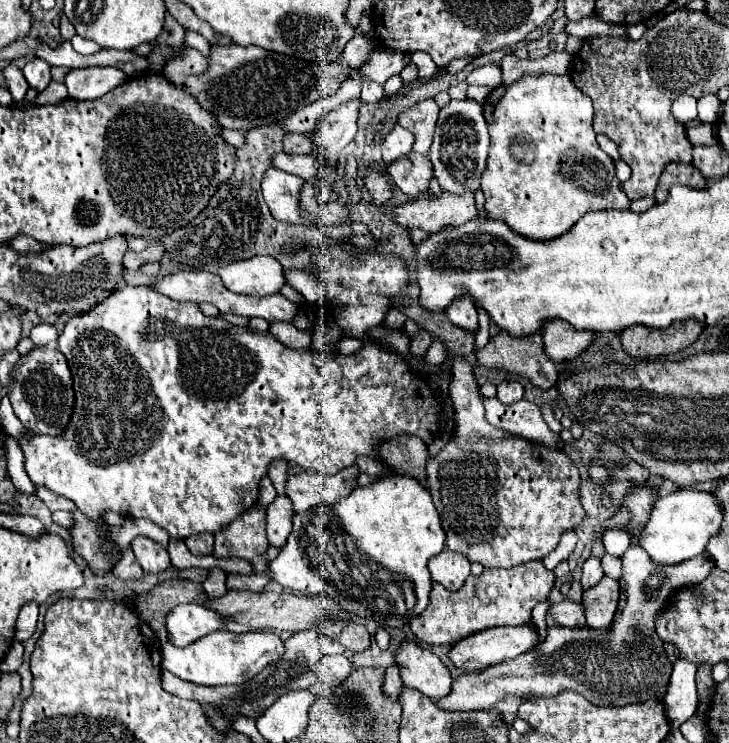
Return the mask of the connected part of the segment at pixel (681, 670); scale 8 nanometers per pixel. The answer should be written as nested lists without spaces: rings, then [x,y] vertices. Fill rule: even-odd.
[[[682,659],[674,661],[668,693],[664,697],[666,717],[670,719],[672,727],[680,727],[696,713],[698,693],[694,685],[694,673],[696,673],[696,665],[692,665],[690,661],[682,661]]]

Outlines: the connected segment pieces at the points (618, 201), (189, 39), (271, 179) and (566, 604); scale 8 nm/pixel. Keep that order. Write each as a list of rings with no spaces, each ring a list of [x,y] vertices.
[[[528,75],[522,77],[520,81],[512,83],[512,85],[498,85],[484,101],[484,119],[488,123],[488,131],[490,131],[490,153],[488,153],[488,161],[486,161],[486,169],[484,169],[484,177],[480,179],[480,187],[484,191],[486,197],[486,209],[488,215],[492,219],[500,219],[504,223],[510,225],[510,229],[514,229],[516,233],[528,237],[528,239],[536,239],[536,241],[546,241],[546,239],[554,239],[560,237],[562,233],[566,233],[584,213],[588,211],[600,211],[600,209],[628,209],[630,207],[630,199],[622,189],[622,183],[616,177],[614,171],[614,163],[612,157],[608,157],[600,145],[596,143],[596,133],[592,129],[592,101],[588,99],[586,93],[582,93],[582,89],[578,89],[568,75]]]
[[[191,30],[185,31],[185,45],[196,48],[205,58],[210,54],[209,42],[197,32]]]
[[[270,167],[264,173],[262,195],[270,213],[276,219],[298,223],[298,225],[308,225],[304,223],[304,217],[300,215],[300,209],[298,209],[298,193],[300,193],[302,183],[304,179],[296,175],[288,175],[276,167]]]
[[[564,599],[558,605],[552,605],[550,615],[558,625],[564,625],[564,627],[584,627],[586,625],[582,605],[568,601],[568,599]]]

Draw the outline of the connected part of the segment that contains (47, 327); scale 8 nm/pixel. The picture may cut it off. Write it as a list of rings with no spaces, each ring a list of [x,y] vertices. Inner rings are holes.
[[[38,323],[30,331],[30,339],[34,341],[34,345],[54,345],[56,337],[58,337],[58,331],[50,323]]]

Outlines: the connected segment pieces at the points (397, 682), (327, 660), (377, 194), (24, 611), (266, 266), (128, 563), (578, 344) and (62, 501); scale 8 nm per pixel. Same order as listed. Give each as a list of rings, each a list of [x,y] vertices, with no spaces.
[[[392,665],[392,673],[386,671],[386,685],[384,685],[384,693],[390,699],[398,699],[400,697],[400,687],[404,684],[401,680],[399,669],[396,665]]]
[[[324,655],[316,665],[316,673],[320,681],[336,687],[352,673],[352,665],[344,655]]]
[[[372,173],[372,177],[366,177],[364,183],[366,183],[366,187],[368,187],[368,191],[370,191],[372,199],[374,199],[374,203],[382,205],[384,201],[390,199],[392,189],[390,189],[390,181],[388,181],[384,175]]]
[[[30,601],[20,609],[20,615],[16,619],[16,635],[14,635],[14,639],[20,641],[20,643],[30,639],[34,629],[36,629],[36,621],[38,621],[38,605],[34,601]]]
[[[252,257],[248,261],[234,261],[218,269],[226,289],[240,295],[274,295],[282,289],[284,271],[274,257]]]
[[[130,544],[125,550],[120,562],[112,570],[112,573],[117,578],[127,580],[138,580],[143,576],[142,568],[137,563]]]
[[[560,319],[548,321],[542,333],[544,333],[542,339],[546,345],[546,353],[554,361],[568,361],[572,357],[578,357],[584,349],[588,349],[588,345],[592,345],[594,337],[592,331],[572,329],[572,325]]]
[[[36,487],[36,489],[38,489],[36,495],[44,501],[44,505],[46,505],[50,511],[58,511],[58,509],[62,509],[62,511],[76,511],[76,505],[74,505],[70,499],[60,497],[60,495],[52,493],[52,491],[46,489],[46,487]]]

